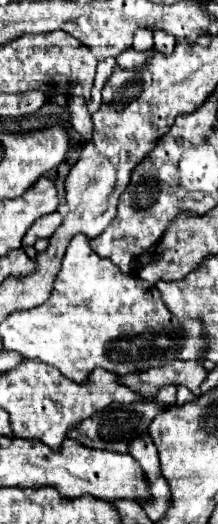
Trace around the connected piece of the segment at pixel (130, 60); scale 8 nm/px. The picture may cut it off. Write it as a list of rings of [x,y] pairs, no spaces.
[[[134,48],[124,50],[116,62],[120,68],[142,68],[144,64],[148,64],[150,56],[154,56],[154,50],[146,50],[146,52],[136,52]]]

